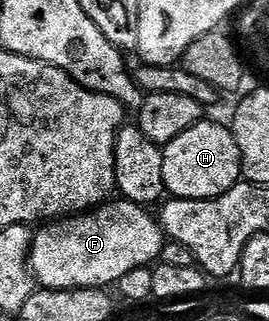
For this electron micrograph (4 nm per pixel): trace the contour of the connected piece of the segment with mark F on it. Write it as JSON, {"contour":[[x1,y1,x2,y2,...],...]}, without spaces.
{"contour":[[107,201,80,214,43,225,30,244,30,273,43,290,97,290,113,287,141,266,149,267,162,257,164,233,159,219,135,202]]}

